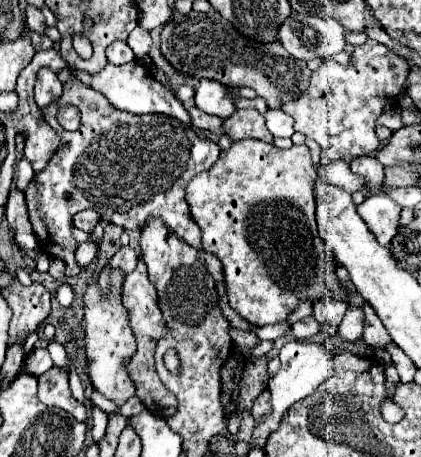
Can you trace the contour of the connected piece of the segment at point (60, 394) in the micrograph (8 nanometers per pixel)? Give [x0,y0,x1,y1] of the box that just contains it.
[38,366,86,420]

